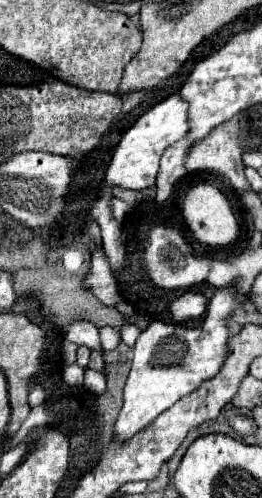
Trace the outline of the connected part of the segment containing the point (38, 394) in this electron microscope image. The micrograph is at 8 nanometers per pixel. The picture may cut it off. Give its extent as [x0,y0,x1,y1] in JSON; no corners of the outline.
[28,384,46,408]

